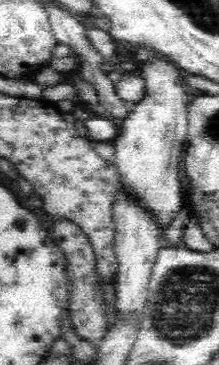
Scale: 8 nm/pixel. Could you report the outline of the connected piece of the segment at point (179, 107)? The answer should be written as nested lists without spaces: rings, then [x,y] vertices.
[[[165,59],[152,60],[140,68],[147,85],[147,93],[133,113],[121,121],[117,137],[113,140],[115,174],[119,179],[119,192],[125,200],[139,206],[155,224],[159,249],[175,247],[167,235],[174,217],[182,210],[181,177],[179,164],[186,147],[187,109],[193,97],[183,83],[180,71]]]

